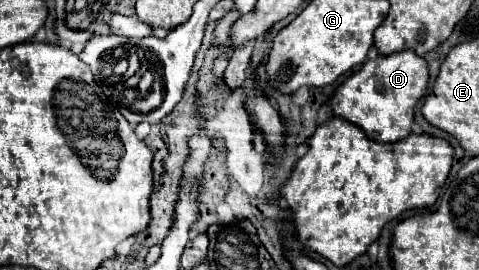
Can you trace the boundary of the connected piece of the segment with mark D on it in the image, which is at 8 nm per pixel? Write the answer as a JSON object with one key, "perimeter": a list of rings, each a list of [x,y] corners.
{"perimeter":[[[402,50],[390,56],[366,60],[352,72],[330,98],[330,110],[336,118],[356,124],[374,142],[398,142],[410,134],[414,108],[428,86],[428,64],[414,50]]]}

